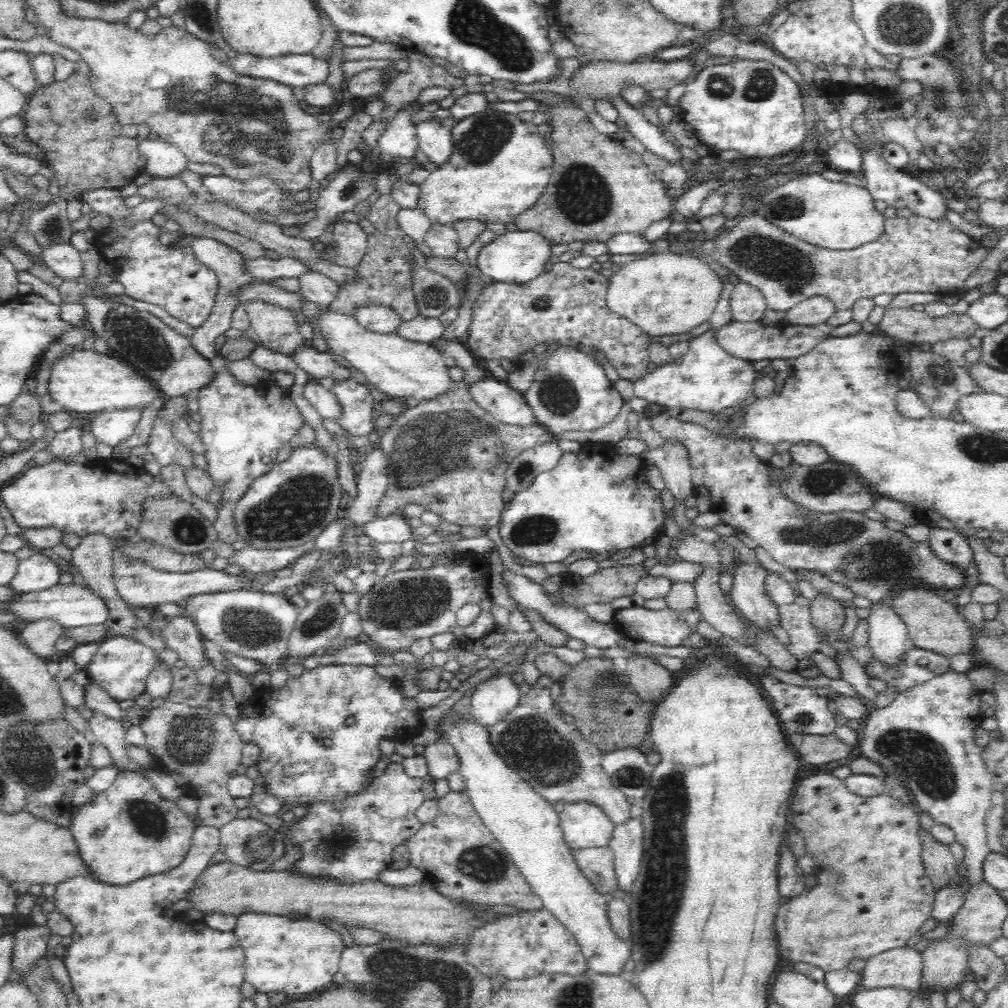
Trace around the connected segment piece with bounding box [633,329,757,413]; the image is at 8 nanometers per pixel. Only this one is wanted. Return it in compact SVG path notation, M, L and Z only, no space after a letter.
M708 329L702 336L689 340L689 349L684 356L661 367L651 368L642 378L633 382L633 394L636 398L646 400L649 405L659 404L663 409L682 408L700 412L717 413L725 408L737 408L756 401L754 398L754 380L756 374L752 362L736 358L718 346L715 332Z

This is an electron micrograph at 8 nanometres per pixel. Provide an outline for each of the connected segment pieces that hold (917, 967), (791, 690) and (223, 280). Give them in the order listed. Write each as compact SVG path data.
M913 947L887 950L865 961L862 989L898 987L912 992L922 988L922 955Z
M765 674L758 680L762 693L770 701L774 714L779 718L779 725L786 737L794 734L823 736L834 733L837 728L834 714L828 709L828 701L818 695L813 687L800 687L779 681L772 675Z
M194 237L193 240L194 242L190 242L189 246L190 249L194 251L194 257L198 258L198 261L202 262L202 264L212 269L217 274L219 287L217 290L218 294L216 296L216 300L210 316L208 316L208 318L196 329L196 332L194 332L194 336L190 338L190 343L192 343L192 347L194 347L194 349L196 349L198 353L202 354L205 359L208 359L208 361L212 362L212 369L214 369L214 372L217 373L222 366L215 359L217 345L214 342L216 342L216 338L218 338L218 336L222 336L222 334L225 334L226 330L231 327L231 318L234 309L236 308L237 294L239 293L239 290L245 284L264 280L257 280L257 278L254 278L253 276L250 276L247 272L245 272L244 266L246 266L246 260L244 259L244 257L242 257L240 253L235 252L232 248L229 248L226 244L219 242L219 240L200 237Z

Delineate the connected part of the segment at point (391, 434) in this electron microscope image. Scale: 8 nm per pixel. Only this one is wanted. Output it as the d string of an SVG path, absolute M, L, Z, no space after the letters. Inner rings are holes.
M437 339L436 348L445 357L452 357L456 366L462 368L462 380L454 381L450 390L434 400L422 400L417 406L406 407L404 412L389 422L381 430L380 446L387 460L387 489L385 495L378 501L376 518L386 518L398 512L408 504L420 504L425 510L438 513L441 519L460 526L479 526L484 530L498 526L505 502L502 492L505 489L505 470L519 454L525 450L555 440L552 433L540 424L534 426L512 426L496 420L486 412L471 396L471 387L474 382L489 376L476 362L474 354L459 342L447 342Z

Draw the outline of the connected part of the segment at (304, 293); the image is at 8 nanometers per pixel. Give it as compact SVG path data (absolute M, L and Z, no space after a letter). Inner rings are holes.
M306 271L298 277L298 280L301 296L322 309L326 309L337 297L341 285L316 271Z

